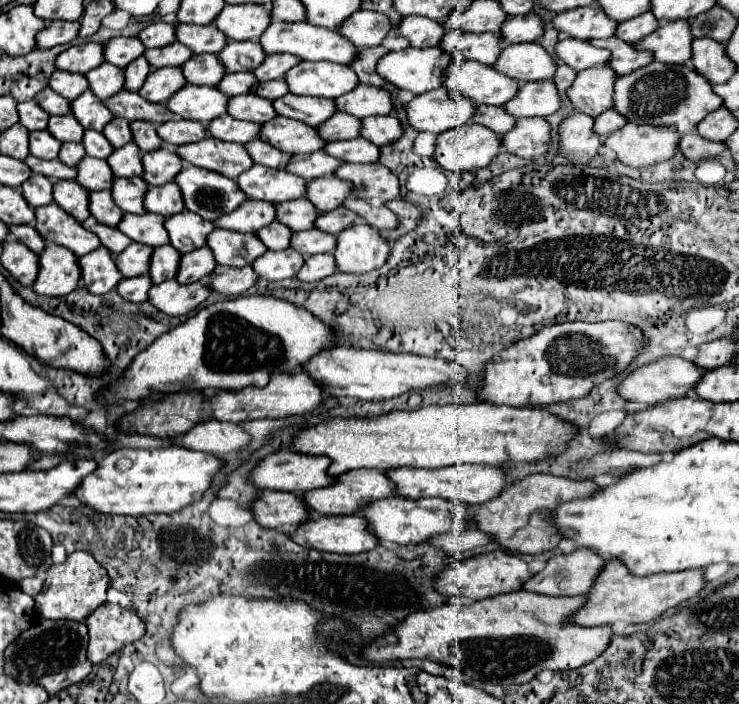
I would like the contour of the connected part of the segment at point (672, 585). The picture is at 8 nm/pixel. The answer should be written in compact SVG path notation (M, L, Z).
M610 561L600 569L598 577L592 583L590 593L586 595L584 605L572 615L572 623L580 627L614 625L616 621L648 623L652 619L658 619L666 609L676 607L682 601L694 597L702 589L702 585L704 585L704 575L700 569L636 577L624 567L622 561Z

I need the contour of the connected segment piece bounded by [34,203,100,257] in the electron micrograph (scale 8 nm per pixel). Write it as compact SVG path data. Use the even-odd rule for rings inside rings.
M50 203L44 207L36 207L36 231L44 237L44 241L52 241L56 245L68 247L78 257L90 253L92 249L98 249L100 239L82 227L80 221L76 221L72 215L64 213L60 205Z

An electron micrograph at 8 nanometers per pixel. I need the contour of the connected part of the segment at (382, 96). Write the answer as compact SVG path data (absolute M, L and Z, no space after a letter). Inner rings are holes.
M358 85L354 91L338 97L336 107L360 119L370 115L390 115L394 111L390 91L372 85Z

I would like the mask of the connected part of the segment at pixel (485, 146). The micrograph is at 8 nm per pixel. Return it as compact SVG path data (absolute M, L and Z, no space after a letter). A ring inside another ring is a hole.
M468 123L438 135L434 159L440 167L462 173L486 167L500 149L500 137L492 129Z

